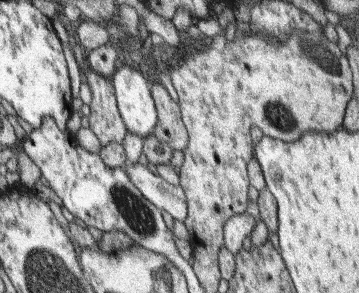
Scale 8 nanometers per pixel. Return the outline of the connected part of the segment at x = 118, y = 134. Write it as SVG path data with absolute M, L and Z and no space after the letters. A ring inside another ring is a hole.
M89 67L85 76L92 91L88 122L89 128L96 134L102 146L110 142L122 143L127 133L126 125L120 114L115 88L110 79L104 77ZM88 70L88 74L86 74Z

